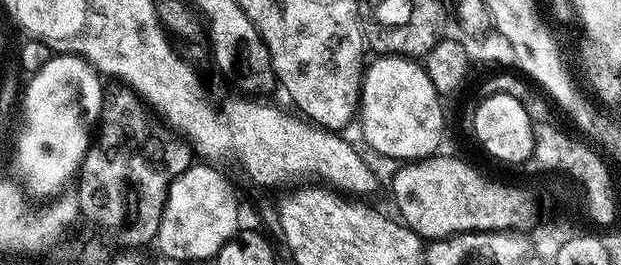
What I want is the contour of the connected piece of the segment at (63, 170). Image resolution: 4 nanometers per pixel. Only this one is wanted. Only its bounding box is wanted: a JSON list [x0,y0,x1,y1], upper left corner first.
[16,53,106,197]

